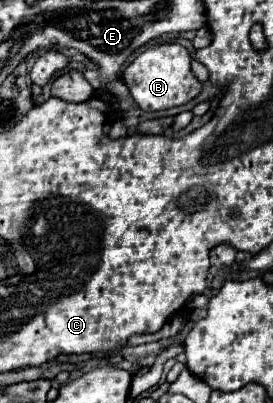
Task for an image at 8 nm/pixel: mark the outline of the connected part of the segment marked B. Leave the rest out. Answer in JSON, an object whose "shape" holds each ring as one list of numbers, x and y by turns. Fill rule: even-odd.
{"shape":[[162,44,138,54,136,60,122,70,120,80,128,86,136,104,146,112,184,106,202,92,202,82,194,76,190,62,192,54,182,44]]}

